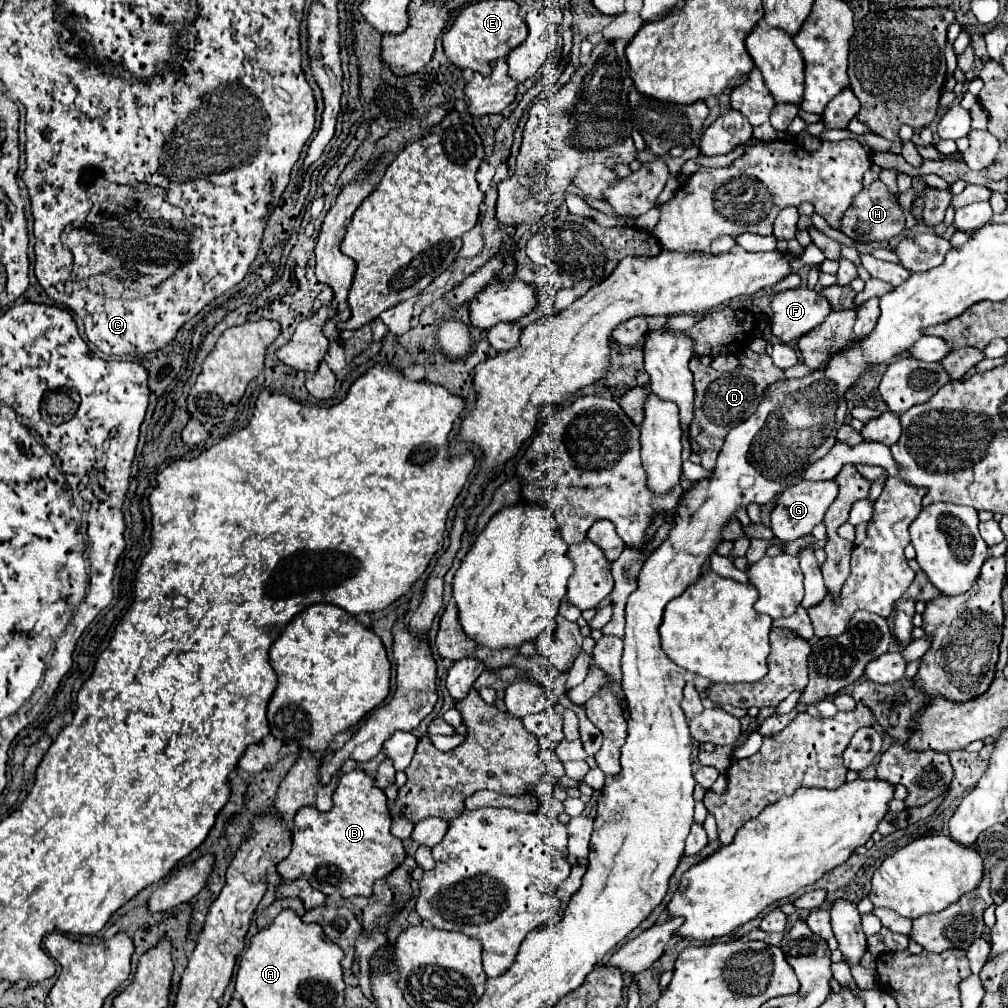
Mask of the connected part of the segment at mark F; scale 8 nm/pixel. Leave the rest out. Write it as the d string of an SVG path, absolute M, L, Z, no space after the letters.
M796 287L772 295L772 333L784 343L806 335L832 311L828 301L808 287Z

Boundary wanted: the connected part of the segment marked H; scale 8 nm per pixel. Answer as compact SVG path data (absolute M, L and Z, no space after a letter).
M878 179L872 181L868 187L864 187L852 199L850 207L844 211L844 217L840 221L840 231L858 243L882 243L904 231L904 213L898 207L896 197L890 195L886 185Z

